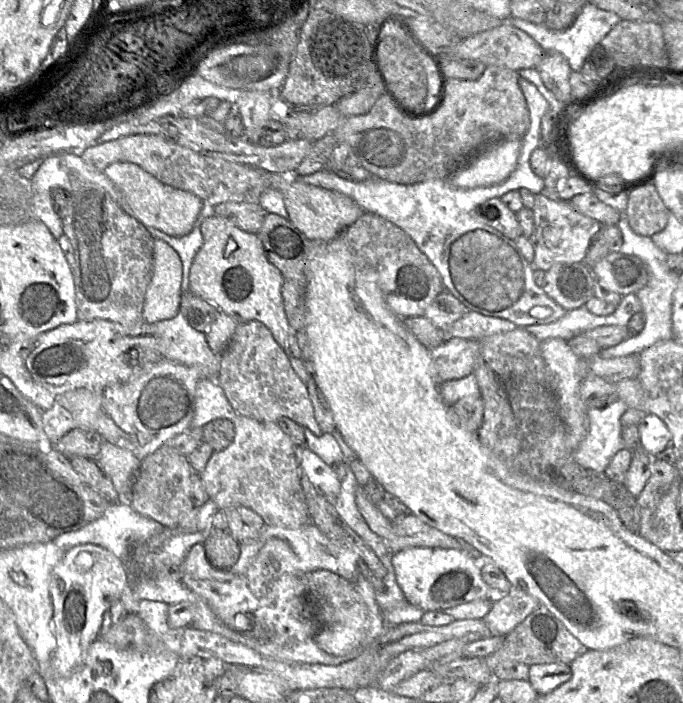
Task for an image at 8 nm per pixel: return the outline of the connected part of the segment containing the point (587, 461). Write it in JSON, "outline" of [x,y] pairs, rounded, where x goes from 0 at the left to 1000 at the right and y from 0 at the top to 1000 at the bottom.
{"outline":[[[908,566],[884,580],[862,580],[858,617],[840,643],[846,661],[883,673],[899,647],[915,637],[909,592],[918,580]]]}

